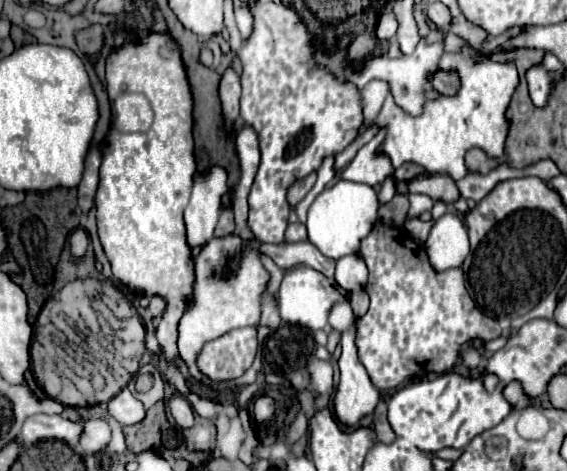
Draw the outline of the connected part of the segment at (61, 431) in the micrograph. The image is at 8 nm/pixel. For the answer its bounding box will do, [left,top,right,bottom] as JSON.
[23,413,83,453]

